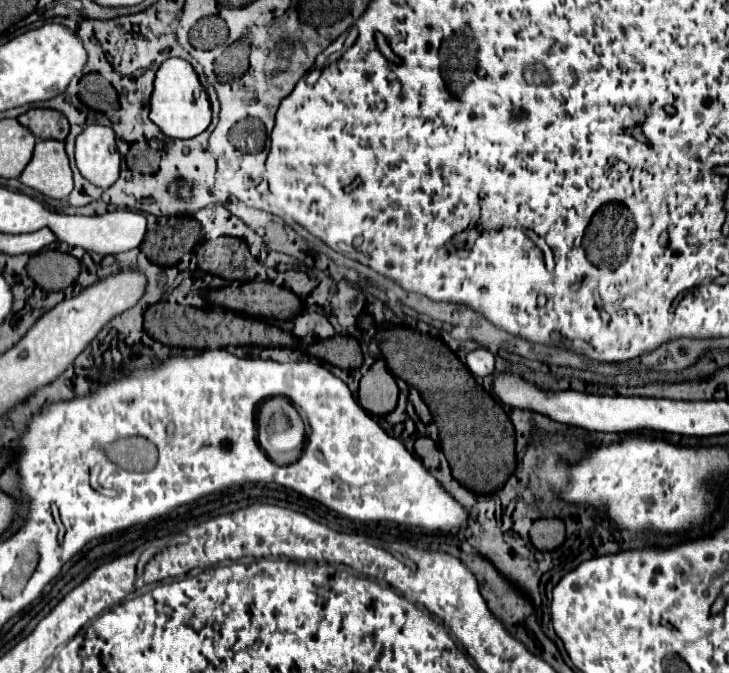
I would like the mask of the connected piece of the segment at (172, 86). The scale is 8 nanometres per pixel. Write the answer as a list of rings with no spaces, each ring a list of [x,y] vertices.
[[[172,58],[158,68],[150,98],[150,120],[170,138],[192,138],[208,128],[212,120],[210,102],[194,68],[186,60]]]

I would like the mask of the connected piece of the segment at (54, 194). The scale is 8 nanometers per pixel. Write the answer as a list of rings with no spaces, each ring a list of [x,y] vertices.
[[[40,140],[34,148],[34,156],[20,174],[20,182],[42,192],[44,196],[62,200],[66,198],[72,184],[72,170],[64,152],[64,142]]]

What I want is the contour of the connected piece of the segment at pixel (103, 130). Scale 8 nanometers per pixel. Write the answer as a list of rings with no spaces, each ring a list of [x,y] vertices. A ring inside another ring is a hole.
[[[90,124],[76,138],[76,166],[80,174],[106,190],[120,176],[120,152],[116,148],[116,134],[110,126]]]

